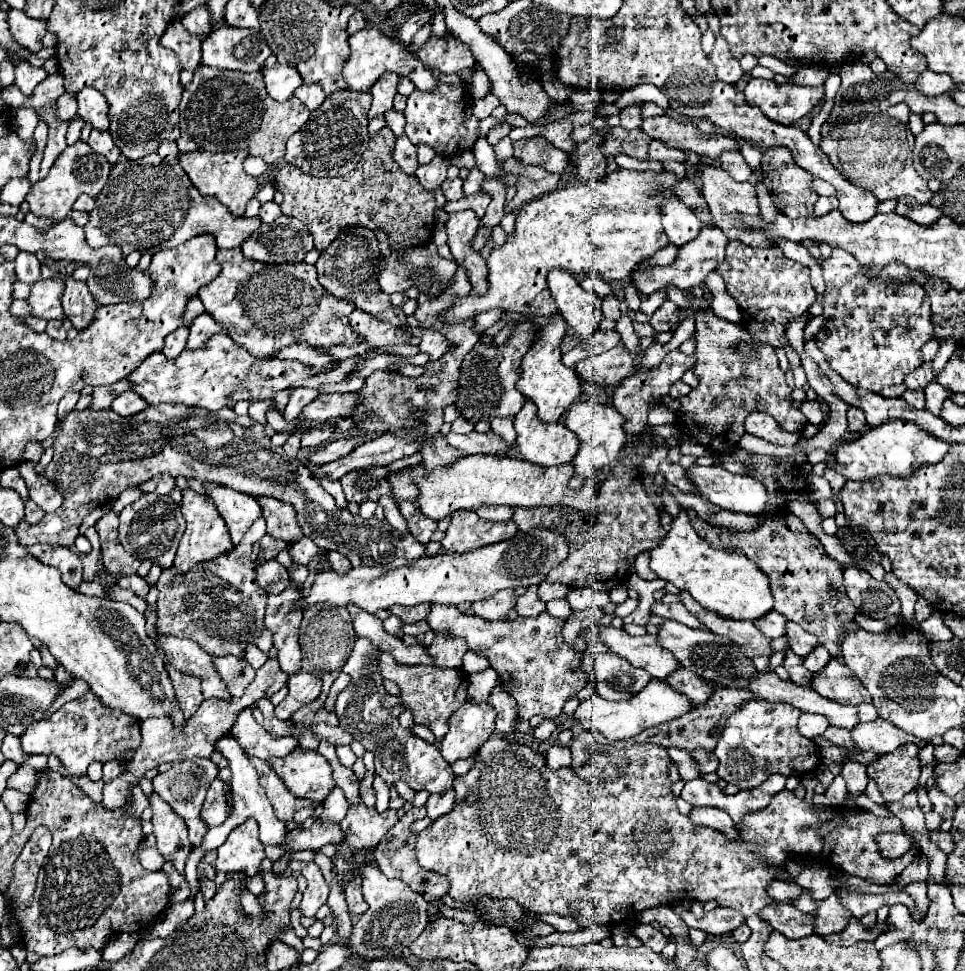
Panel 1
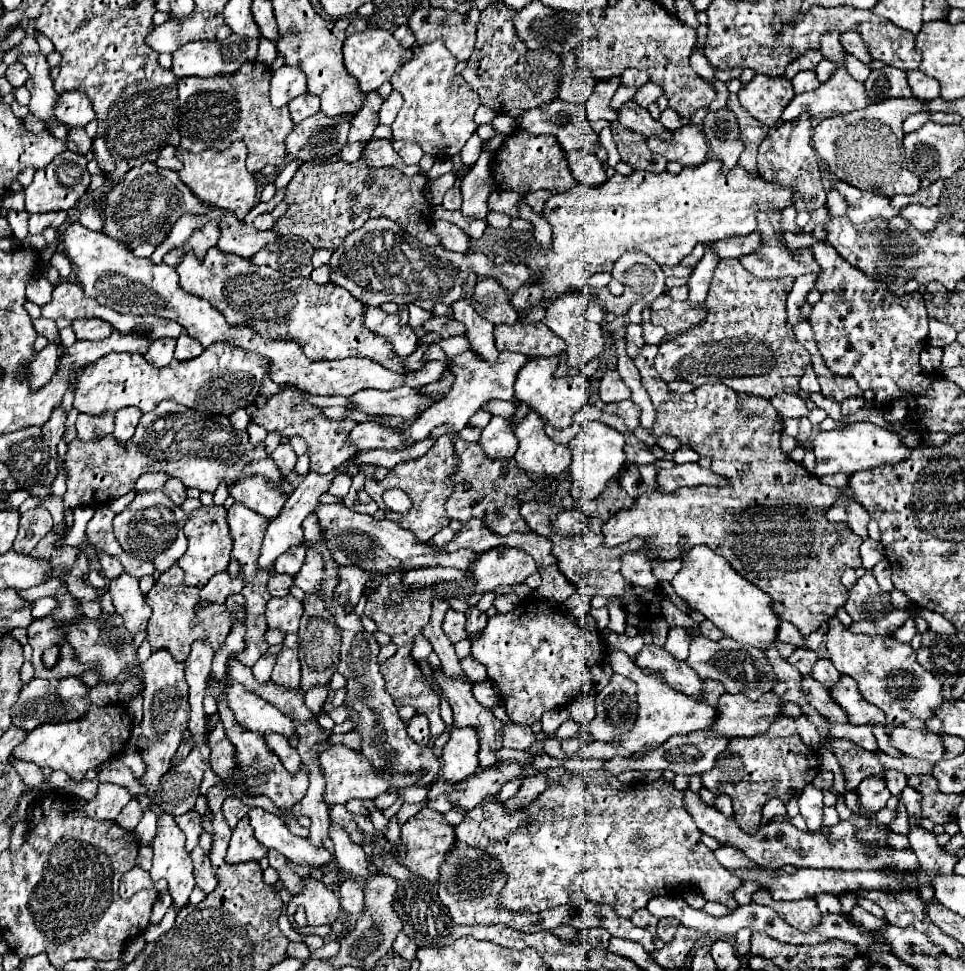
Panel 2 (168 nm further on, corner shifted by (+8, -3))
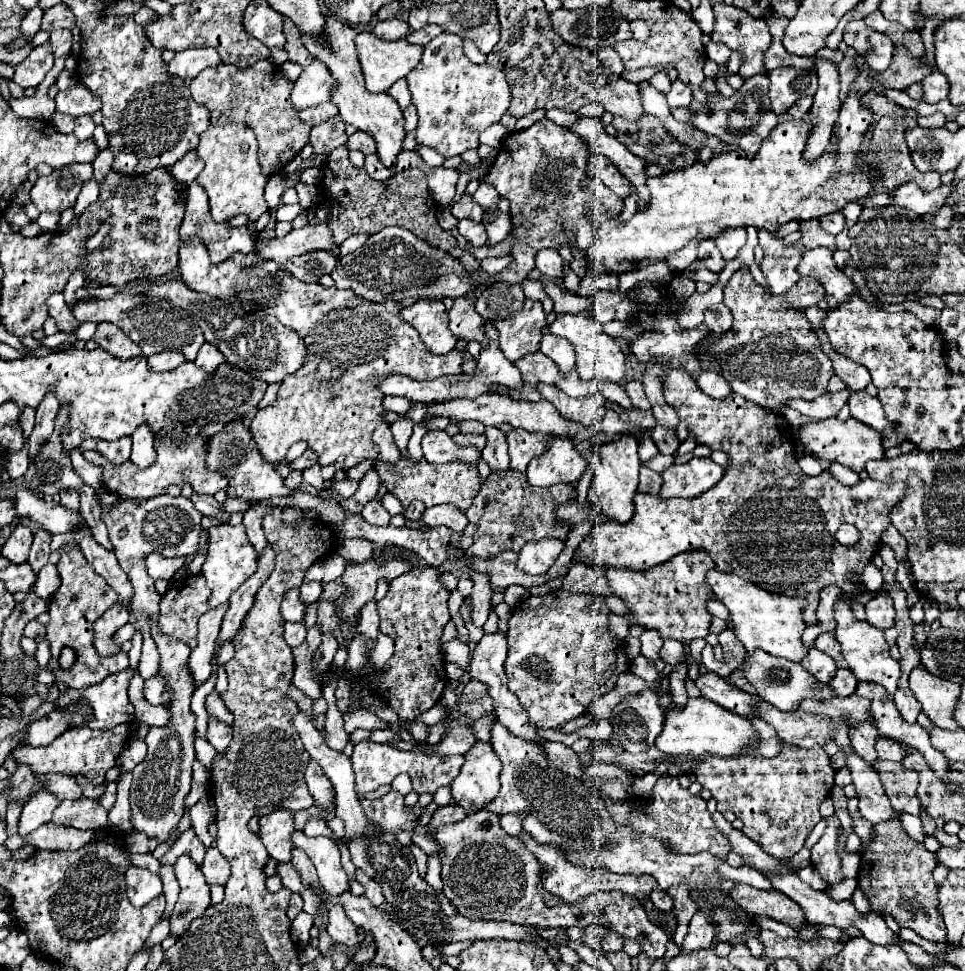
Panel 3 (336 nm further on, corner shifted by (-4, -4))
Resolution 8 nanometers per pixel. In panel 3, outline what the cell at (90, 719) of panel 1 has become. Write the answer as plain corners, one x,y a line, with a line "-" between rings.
121,724
113,730
91,730
87,726
73,728
61,734
61,738
55,738
49,746
17,746
11,756
15,762
21,762
33,770
35,776
45,774
71,774
71,776
87,776
93,784
105,782
105,772
117,764
117,756
121,754
123,746
129,742
129,728
131,724

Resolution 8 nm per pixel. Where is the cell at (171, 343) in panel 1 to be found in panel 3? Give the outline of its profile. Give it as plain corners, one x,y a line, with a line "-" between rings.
161,352
161,354
147,358
147,366
151,372
167,372
167,370
181,366
183,362
185,358
181,352

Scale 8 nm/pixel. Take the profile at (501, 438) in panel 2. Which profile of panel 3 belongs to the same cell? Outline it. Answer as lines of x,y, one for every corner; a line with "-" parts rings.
513,430
507,434
509,444
509,456
511,456
511,468
517,472
525,472
529,462
537,456
541,456
549,442
555,438
555,434
531,434
525,430

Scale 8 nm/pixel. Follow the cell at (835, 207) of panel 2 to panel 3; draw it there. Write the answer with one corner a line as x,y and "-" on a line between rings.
889,193
875,194
871,198
867,198
865,202
862,202
862,208
873,207
880,208
888,206
892,203

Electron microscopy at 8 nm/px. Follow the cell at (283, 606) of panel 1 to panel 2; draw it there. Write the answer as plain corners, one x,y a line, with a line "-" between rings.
293,595
285,597
271,597
267,603
267,625
279,629
281,633
297,633
299,619
303,613
303,605

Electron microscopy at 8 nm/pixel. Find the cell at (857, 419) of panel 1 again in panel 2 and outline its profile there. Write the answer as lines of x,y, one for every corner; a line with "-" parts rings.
851,397
849,401
843,401
841,403
841,413
847,417
847,415
853,415
853,413
857,413
861,407
865,405
865,399
855,399
855,397

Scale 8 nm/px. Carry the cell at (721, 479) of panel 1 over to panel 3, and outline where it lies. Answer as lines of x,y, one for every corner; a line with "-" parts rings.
691,458
685,464
673,464
663,474
661,498
695,498
713,488
723,478
723,468
707,458

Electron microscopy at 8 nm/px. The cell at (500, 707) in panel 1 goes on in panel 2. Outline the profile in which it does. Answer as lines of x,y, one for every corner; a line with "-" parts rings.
507,721
501,729
501,743
509,749
529,749
535,743
535,733
531,731
531,727

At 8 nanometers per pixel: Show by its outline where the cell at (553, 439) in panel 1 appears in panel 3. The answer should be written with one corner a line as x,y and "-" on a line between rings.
557,436
541,458
533,458
527,480
531,486
575,484
587,468
589,462
575,450
573,442
565,436

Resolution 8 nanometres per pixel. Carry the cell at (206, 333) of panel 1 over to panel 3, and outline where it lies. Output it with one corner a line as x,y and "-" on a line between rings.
207,342
205,346
201,346
201,350
199,350
199,354
197,354
197,360
195,360
195,364
197,364
201,370
209,372
209,374
217,372
217,368
219,368
223,362
225,362
223,354
219,354
219,350
217,350
213,344
209,344
209,342

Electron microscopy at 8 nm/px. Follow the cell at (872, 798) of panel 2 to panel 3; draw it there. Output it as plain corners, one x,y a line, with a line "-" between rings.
901,822
875,824
877,838
863,852
859,886
875,912
889,912
901,928
911,928
931,942
947,942
945,928
941,926
941,918
937,914
937,884
933,880
937,856
921,842
905,834
899,824

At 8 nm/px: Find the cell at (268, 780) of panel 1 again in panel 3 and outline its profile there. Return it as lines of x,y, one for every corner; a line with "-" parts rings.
209,716
209,728
207,728
207,736
209,744
219,752
219,750
225,750
225,746
229,746
231,742
231,726

